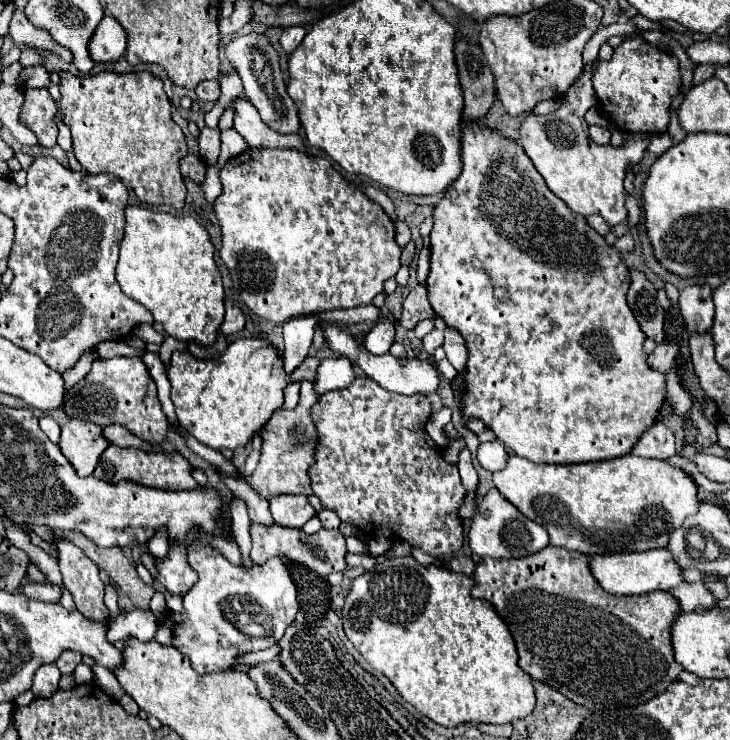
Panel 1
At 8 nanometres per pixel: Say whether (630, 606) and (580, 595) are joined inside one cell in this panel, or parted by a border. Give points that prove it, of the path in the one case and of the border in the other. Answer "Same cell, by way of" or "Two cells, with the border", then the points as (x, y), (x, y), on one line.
Same cell, by way of (605, 598)

